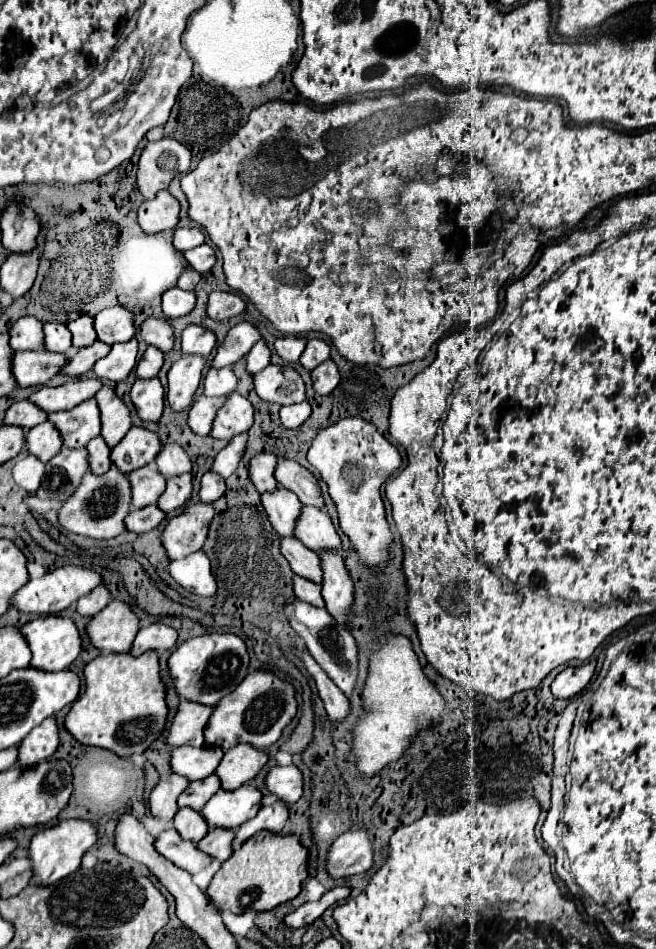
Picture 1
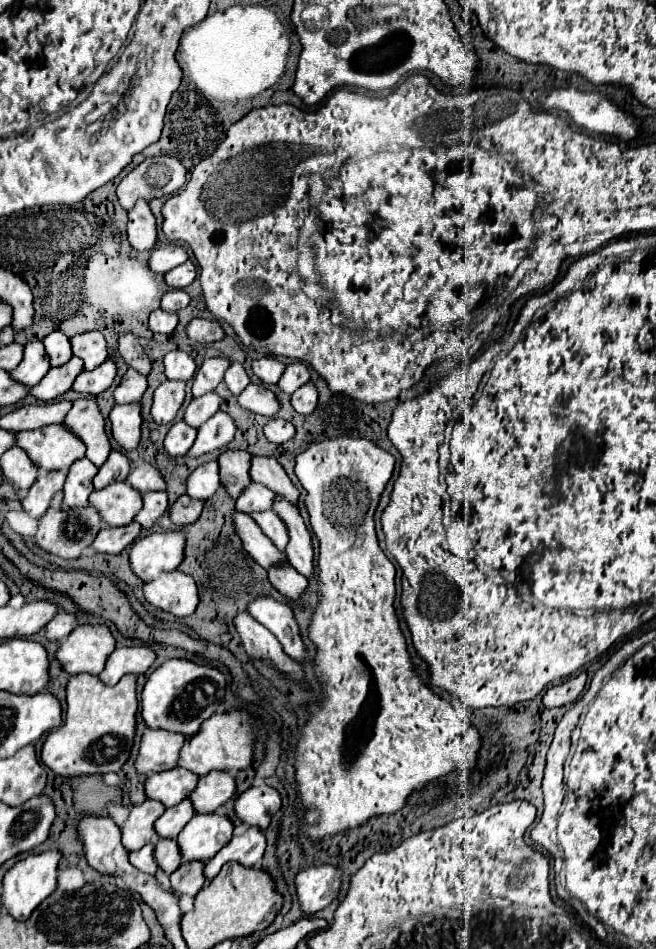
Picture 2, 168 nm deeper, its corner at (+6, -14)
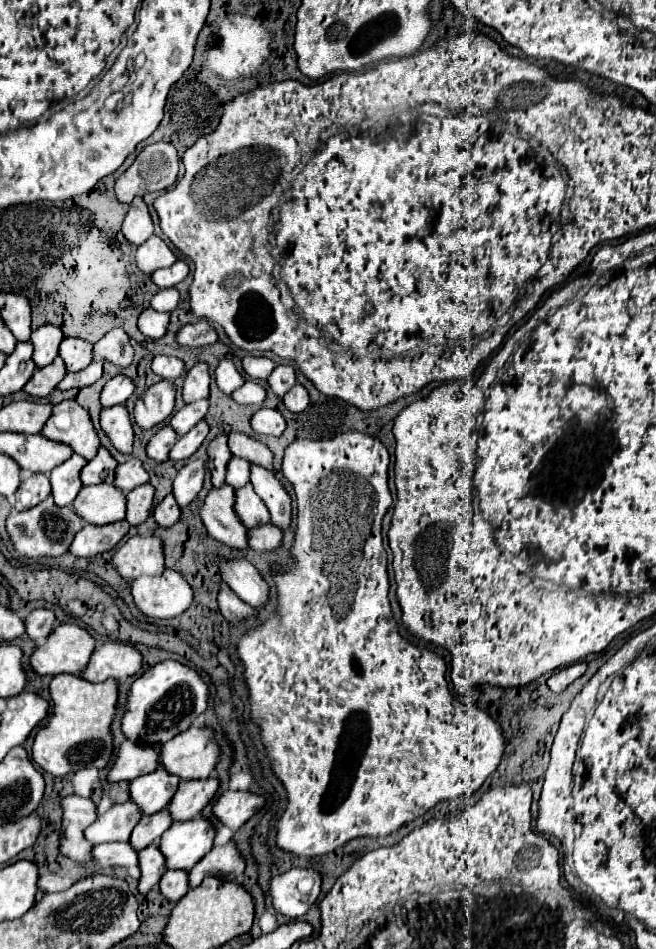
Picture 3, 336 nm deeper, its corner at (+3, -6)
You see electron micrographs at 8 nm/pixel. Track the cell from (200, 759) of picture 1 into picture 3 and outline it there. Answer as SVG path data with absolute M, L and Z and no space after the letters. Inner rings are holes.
M162 768L146 774L146 776L138 776L136 780L130 782L130 800L134 804L138 804L138 810L146 816L160 812L162 808L166 808L166 804L172 800L176 788L178 788L180 780L178 776L172 776L168 772L164 772Z

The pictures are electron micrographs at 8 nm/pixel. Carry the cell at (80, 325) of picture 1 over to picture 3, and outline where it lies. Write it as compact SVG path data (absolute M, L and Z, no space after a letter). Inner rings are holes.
M50 324L40 326L32 332L32 338L30 338L30 342L34 346L32 360L38 368L44 368L44 366L52 364L52 360L58 356L58 346L60 346L62 338L64 336L62 336L60 328L50 326Z

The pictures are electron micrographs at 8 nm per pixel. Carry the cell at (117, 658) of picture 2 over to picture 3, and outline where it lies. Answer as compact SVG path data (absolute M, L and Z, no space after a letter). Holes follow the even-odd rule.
M106 642L92 652L90 664L78 674L88 682L104 682L108 678L124 680L140 670L140 652L124 642Z

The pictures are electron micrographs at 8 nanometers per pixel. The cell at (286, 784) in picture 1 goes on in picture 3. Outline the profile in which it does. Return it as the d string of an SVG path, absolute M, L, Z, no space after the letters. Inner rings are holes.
M226 790L226 792L218 794L218 798L216 798L214 806L212 806L212 814L224 826L228 826L232 832L236 832L262 806L264 806L264 798L262 796L254 796L250 792Z

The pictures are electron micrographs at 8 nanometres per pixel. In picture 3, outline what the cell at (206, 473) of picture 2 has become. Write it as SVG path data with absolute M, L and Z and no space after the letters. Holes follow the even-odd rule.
M190 460L174 478L172 494L180 508L190 504L196 498L196 494L200 492L202 482L204 482L204 466L206 462L202 460Z

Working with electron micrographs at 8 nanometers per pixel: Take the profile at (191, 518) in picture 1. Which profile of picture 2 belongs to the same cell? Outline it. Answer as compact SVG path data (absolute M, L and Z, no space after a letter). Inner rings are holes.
M183 530L171 532L153 532L145 538L135 540L131 548L131 568L143 580L151 582L159 576L159 572L175 570L183 560Z

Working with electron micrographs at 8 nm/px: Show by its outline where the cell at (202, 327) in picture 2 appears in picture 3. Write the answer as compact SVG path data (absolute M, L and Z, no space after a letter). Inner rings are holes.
M200 320L200 322L194 322L194 324L186 324L184 328L180 328L180 332L176 334L176 342L180 346L188 346L188 348L198 348L198 346L208 346L208 344L214 344L218 340L218 334L216 330Z

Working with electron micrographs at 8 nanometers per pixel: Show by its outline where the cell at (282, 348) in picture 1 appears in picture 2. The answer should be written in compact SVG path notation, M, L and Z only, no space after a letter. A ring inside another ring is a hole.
M261 356L253 360L253 372L265 382L265 384L277 384L279 376L283 374L285 364L271 356Z

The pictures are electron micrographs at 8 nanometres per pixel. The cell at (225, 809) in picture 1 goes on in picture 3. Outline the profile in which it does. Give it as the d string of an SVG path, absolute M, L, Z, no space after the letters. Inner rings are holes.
M196 816L186 822L174 822L158 844L158 850L166 858L166 870L188 872L206 852L212 848L214 828L210 820Z

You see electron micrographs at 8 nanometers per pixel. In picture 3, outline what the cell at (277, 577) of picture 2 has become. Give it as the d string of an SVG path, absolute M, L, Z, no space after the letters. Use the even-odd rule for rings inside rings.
M262 524L262 528L250 530L250 548L260 552L270 552L282 542L282 530L274 524Z

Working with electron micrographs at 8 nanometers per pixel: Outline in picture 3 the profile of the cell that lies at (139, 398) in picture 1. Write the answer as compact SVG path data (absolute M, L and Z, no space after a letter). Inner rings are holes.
M122 404L104 408L100 412L100 428L110 438L110 442L114 444L114 448L118 452L122 452L126 456L132 452L132 440L134 440L132 422L130 422L130 416Z

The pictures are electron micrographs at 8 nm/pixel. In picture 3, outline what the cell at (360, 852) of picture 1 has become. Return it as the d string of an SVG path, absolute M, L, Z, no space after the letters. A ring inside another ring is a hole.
M292 868L286 874L274 876L268 890L272 908L290 920L302 918L306 910L316 902L318 894L320 876L310 868Z

